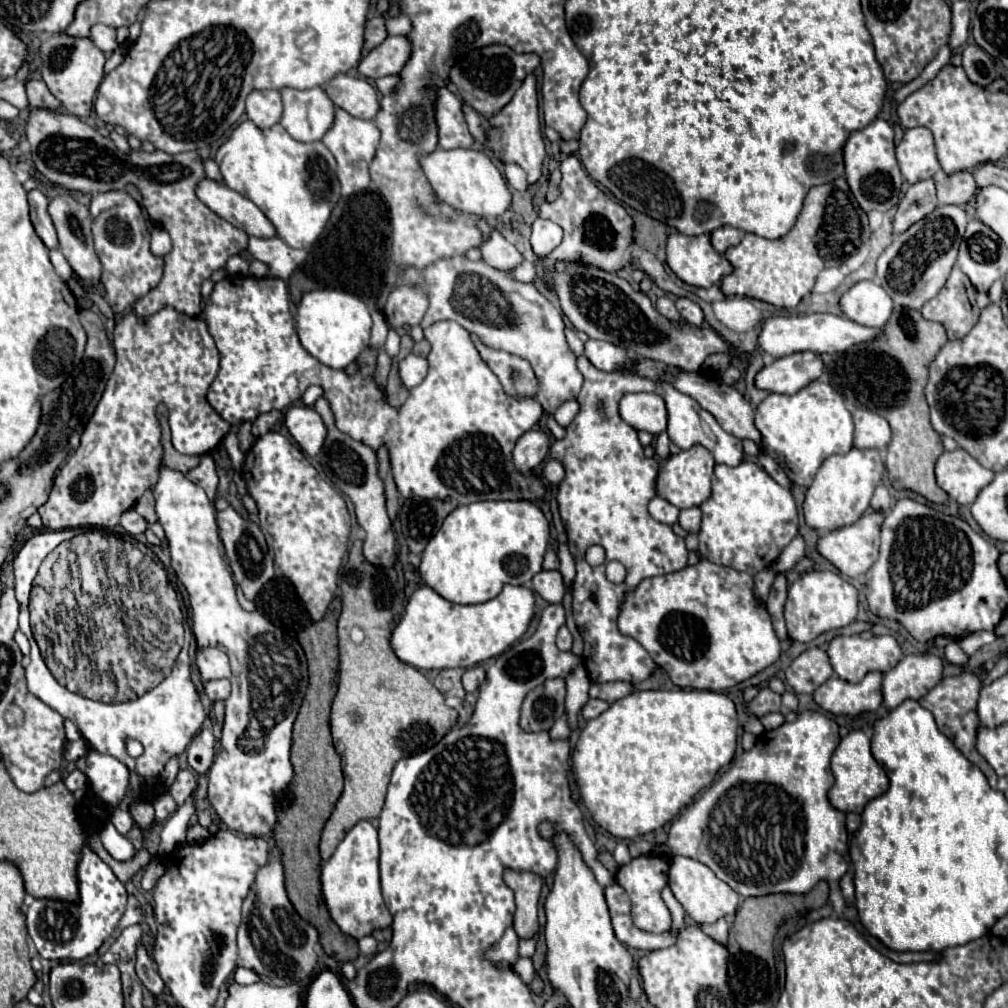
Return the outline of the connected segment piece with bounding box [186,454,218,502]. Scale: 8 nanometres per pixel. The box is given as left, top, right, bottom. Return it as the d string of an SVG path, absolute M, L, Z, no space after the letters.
M204 454L200 456L200 464L190 470L186 474L188 480L192 480L194 484L198 484L210 498L210 502L214 502L214 496L216 496L216 490L218 490L218 474L216 474L216 464L212 460L212 456Z

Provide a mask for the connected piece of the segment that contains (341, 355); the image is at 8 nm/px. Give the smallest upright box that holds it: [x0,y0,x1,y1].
[294,288,372,368]

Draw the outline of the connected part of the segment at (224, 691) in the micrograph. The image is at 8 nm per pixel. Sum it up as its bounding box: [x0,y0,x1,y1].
[204,678,230,702]

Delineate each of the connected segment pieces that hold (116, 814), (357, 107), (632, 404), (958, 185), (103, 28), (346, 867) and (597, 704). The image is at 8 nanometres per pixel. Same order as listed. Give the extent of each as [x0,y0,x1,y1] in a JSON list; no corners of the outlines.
[[110,808,132,834],[324,74,380,120],[620,394,666,434],[934,170,978,206],[90,24,118,52],[320,822,392,940],[582,700,610,720]]

